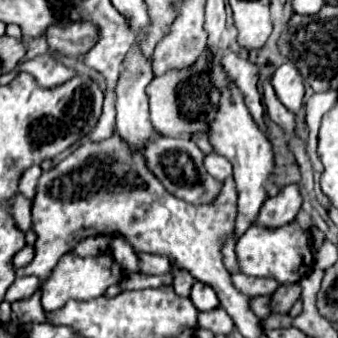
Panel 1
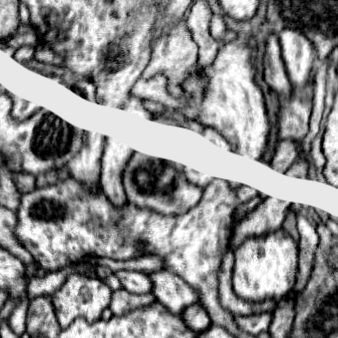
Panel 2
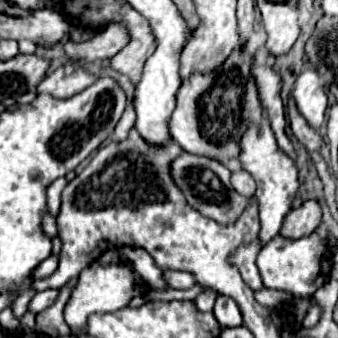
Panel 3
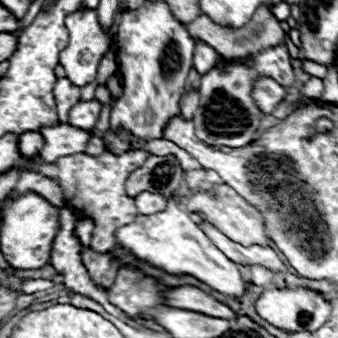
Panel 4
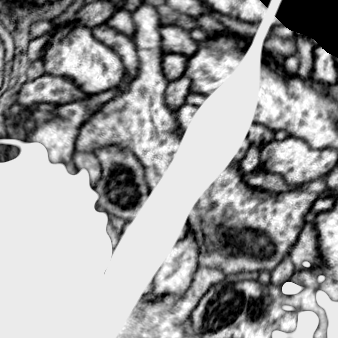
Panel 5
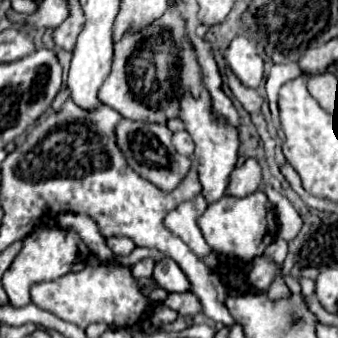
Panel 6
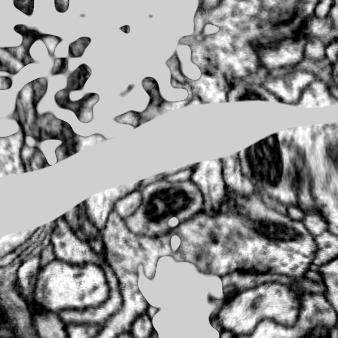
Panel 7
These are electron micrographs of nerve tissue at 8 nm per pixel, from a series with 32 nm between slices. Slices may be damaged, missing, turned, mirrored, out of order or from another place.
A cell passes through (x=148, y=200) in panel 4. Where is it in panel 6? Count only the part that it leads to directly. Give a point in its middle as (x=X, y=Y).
(x=184, y=143)

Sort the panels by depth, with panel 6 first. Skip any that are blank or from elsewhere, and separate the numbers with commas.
6, 3, 1, 5, 7, 2, 4

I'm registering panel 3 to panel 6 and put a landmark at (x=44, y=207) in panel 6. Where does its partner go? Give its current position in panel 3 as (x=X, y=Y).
(x=102, y=237)

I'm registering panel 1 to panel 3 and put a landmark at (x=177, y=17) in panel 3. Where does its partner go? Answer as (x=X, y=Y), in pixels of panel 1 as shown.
(x=150, y=13)

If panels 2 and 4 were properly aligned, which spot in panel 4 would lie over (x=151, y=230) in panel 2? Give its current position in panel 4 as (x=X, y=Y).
(x=126, y=159)

